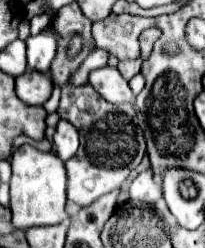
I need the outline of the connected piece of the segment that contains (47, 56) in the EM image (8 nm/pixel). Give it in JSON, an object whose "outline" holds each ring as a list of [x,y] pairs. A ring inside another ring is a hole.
{"outline":[[[50,31],[30,35],[26,39],[26,49],[28,49],[28,67],[40,73],[48,73],[50,63],[56,55],[56,37]]]}

